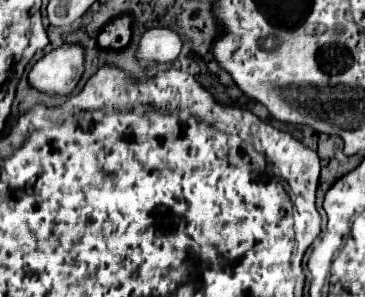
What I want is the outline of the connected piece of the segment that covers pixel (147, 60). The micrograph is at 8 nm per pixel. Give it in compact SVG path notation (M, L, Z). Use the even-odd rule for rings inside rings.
M149 28L139 44L137 58L143 66L173 62L181 52L181 36L171 28Z

